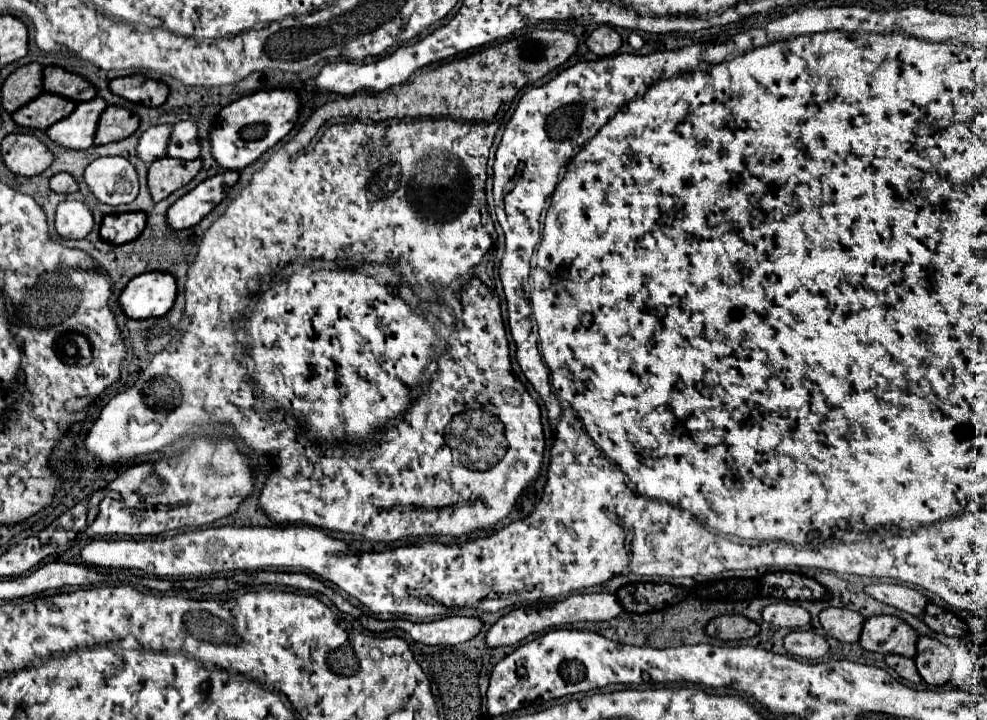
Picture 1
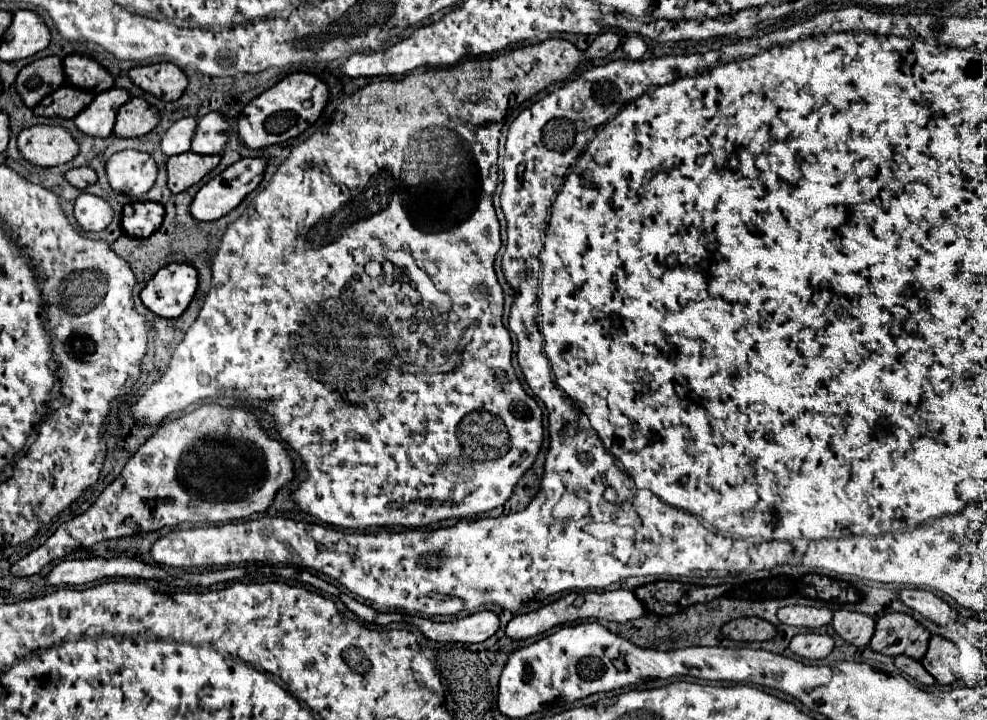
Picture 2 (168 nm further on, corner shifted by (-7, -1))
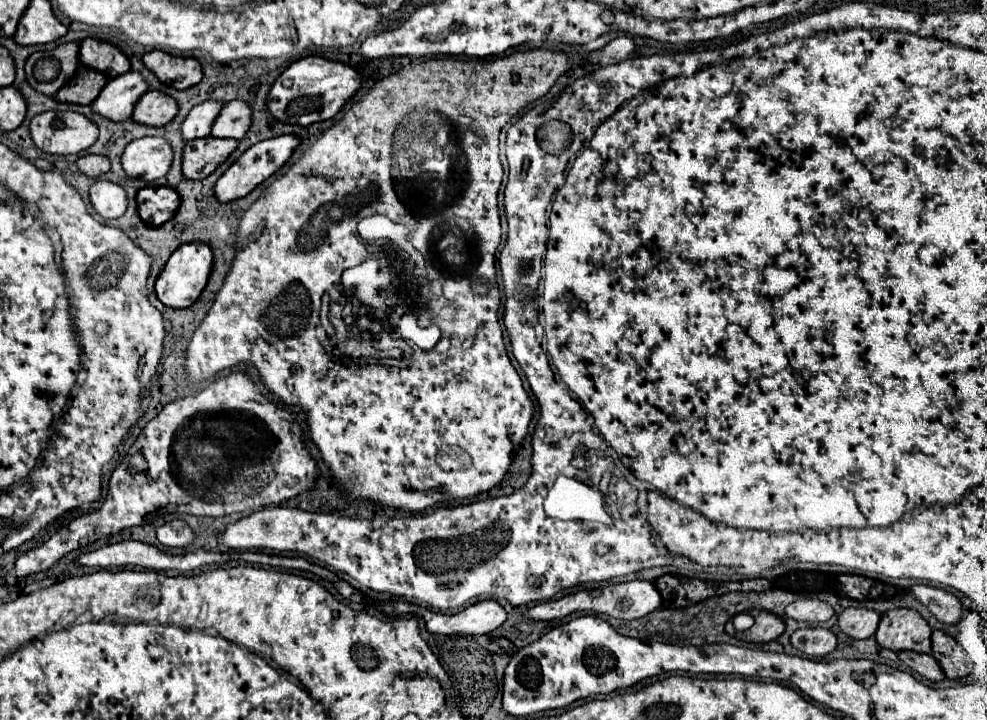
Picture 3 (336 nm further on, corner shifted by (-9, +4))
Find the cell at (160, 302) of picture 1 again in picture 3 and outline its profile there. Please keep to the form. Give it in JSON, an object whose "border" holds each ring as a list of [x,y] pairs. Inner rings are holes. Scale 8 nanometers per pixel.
{"border":[[[190,242],[188,246],[180,246],[180,250],[176,250],[176,254],[170,256],[168,266],[164,266],[164,270],[160,272],[160,276],[156,280],[158,300],[170,308],[192,306],[208,282],[208,276],[212,270],[212,260],[214,260],[212,250],[208,250],[208,246],[204,246],[204,244]]]}

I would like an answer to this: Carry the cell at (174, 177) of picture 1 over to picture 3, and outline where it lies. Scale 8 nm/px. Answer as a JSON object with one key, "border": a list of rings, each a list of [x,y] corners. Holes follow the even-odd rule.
{"border":[[[206,136],[206,138],[186,142],[184,162],[182,162],[184,178],[202,180],[210,176],[236,148],[238,142],[232,138],[228,140],[228,138]]]}

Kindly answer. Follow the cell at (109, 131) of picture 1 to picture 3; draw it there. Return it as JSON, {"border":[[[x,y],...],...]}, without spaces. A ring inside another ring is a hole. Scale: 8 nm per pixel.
{"border":[[[148,90],[136,104],[132,120],[148,126],[164,126],[178,114],[178,104],[164,92]]]}

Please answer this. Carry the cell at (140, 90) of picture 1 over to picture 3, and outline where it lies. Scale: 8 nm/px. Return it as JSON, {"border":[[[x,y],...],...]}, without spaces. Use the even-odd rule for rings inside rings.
{"border":[[[152,50],[144,54],[144,64],[160,78],[160,82],[170,84],[176,90],[190,88],[202,80],[202,68],[196,58],[184,58],[184,56],[170,56],[168,52]]]}

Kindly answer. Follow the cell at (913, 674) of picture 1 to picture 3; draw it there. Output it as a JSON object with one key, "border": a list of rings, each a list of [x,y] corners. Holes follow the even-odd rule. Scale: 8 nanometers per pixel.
{"border":[[[898,652],[900,660],[912,668],[914,672],[922,674],[924,678],[928,680],[934,680],[934,682],[940,682],[946,678],[946,674],[942,672],[940,664],[934,660],[932,654],[920,654],[920,652]]]}

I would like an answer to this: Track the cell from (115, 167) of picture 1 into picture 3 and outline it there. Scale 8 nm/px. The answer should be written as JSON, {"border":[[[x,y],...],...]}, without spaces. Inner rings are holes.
{"border":[[[146,136],[130,142],[122,154],[122,166],[128,176],[152,182],[162,178],[174,160],[172,146],[166,138]]]}

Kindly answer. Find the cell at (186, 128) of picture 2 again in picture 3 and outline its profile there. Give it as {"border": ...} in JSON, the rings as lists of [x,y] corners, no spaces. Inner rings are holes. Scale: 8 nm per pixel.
{"border":[[[208,100],[190,110],[182,124],[182,136],[184,140],[194,140],[194,138],[204,138],[212,130],[212,122],[220,114],[224,102],[220,100]]]}

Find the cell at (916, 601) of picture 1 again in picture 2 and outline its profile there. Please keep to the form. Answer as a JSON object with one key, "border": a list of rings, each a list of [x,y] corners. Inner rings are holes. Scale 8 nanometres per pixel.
{"border":[[[904,589],[898,591],[898,599],[908,605],[910,609],[922,613],[926,619],[930,619],[936,625],[946,625],[950,621],[950,607],[946,601],[936,597],[930,591],[922,589]]]}

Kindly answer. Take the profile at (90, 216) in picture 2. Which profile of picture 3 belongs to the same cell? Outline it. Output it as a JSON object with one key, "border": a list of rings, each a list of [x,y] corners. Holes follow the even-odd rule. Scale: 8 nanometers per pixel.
{"border":[[[98,180],[90,188],[90,200],[92,200],[96,212],[108,220],[120,218],[128,208],[128,198],[126,198],[124,188],[116,182],[108,182],[108,180]]]}

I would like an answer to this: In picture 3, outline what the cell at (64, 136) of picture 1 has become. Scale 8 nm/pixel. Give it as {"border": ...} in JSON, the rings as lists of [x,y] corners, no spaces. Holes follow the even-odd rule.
{"border":[[[128,70],[126,74],[112,78],[102,88],[100,96],[92,102],[92,108],[108,120],[128,120],[132,116],[134,104],[144,92],[148,92],[148,82],[142,78],[140,72]]]}

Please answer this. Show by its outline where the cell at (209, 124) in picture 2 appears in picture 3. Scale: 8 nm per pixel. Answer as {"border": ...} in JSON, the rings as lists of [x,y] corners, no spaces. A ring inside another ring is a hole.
{"border":[[[232,100],[232,102],[226,102],[222,112],[218,114],[218,118],[212,126],[212,136],[242,140],[250,128],[250,124],[252,124],[250,106],[242,100]]]}

